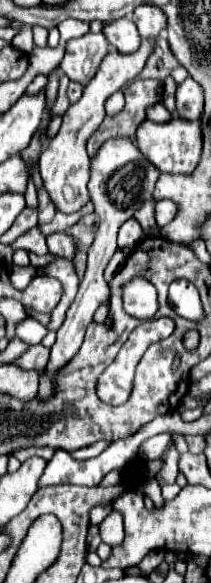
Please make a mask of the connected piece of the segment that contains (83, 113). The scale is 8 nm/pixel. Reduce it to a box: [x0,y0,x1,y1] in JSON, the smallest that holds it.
[38,39,154,213]

